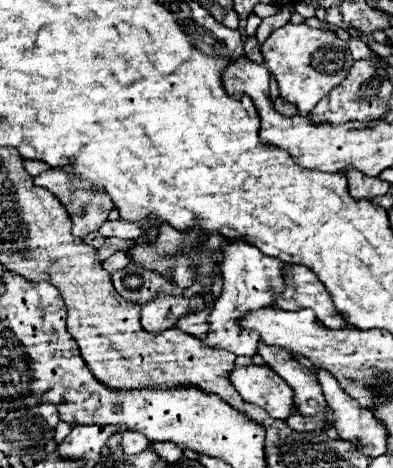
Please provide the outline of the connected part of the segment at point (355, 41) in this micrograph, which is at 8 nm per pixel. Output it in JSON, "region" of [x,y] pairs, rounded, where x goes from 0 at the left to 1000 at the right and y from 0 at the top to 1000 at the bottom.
{"region":[[[891,81],[891,90],[885,90],[885,103],[891,103],[891,111],[896,111],[896,120],[901,120],[901,128],[941,128],[941,120],[957,120],[916,81]]]}

